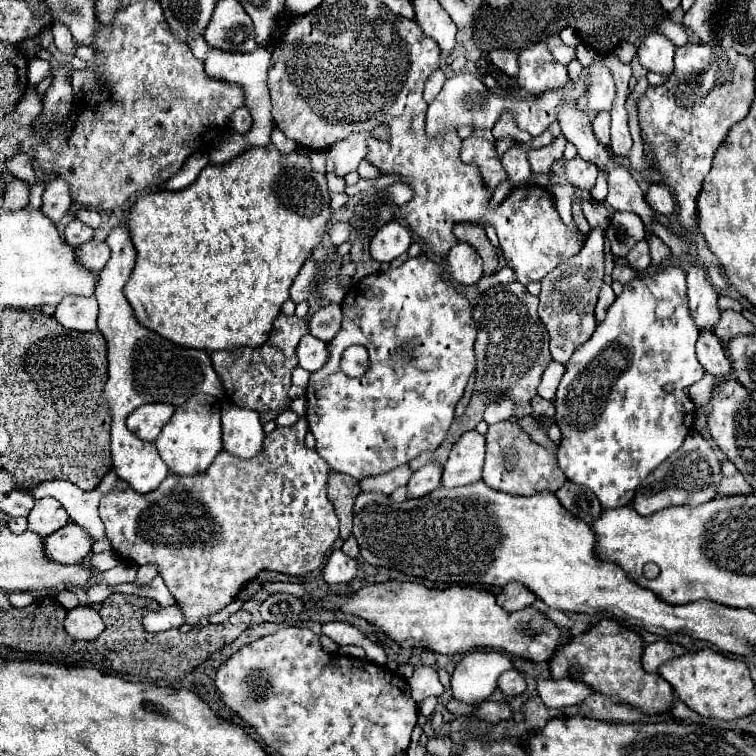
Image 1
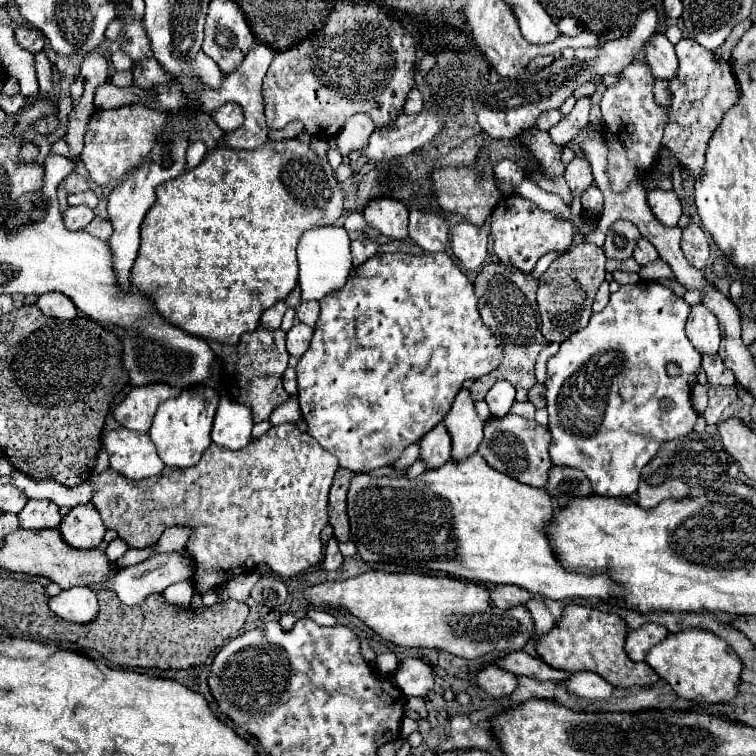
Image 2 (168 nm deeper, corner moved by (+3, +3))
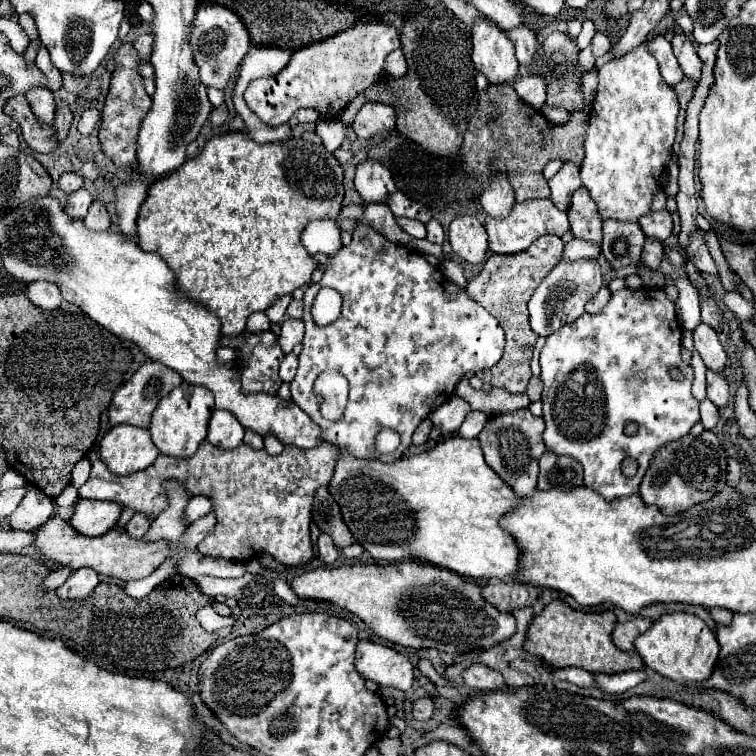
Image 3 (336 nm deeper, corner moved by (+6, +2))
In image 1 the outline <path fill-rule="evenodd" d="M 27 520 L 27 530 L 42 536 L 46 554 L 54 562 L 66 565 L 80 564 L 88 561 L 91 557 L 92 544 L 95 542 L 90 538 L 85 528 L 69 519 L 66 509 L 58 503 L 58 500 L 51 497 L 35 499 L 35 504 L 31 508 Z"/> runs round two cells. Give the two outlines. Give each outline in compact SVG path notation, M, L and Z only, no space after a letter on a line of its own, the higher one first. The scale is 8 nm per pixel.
M51 497L35 499L35 504L31 508L27 520L27 530L39 534L42 538L50 536L63 528L65 524L71 523L66 509L58 503L58 500Z
M74 521L43 538L47 556L54 562L66 565L88 561L94 543L86 529L75 524Z

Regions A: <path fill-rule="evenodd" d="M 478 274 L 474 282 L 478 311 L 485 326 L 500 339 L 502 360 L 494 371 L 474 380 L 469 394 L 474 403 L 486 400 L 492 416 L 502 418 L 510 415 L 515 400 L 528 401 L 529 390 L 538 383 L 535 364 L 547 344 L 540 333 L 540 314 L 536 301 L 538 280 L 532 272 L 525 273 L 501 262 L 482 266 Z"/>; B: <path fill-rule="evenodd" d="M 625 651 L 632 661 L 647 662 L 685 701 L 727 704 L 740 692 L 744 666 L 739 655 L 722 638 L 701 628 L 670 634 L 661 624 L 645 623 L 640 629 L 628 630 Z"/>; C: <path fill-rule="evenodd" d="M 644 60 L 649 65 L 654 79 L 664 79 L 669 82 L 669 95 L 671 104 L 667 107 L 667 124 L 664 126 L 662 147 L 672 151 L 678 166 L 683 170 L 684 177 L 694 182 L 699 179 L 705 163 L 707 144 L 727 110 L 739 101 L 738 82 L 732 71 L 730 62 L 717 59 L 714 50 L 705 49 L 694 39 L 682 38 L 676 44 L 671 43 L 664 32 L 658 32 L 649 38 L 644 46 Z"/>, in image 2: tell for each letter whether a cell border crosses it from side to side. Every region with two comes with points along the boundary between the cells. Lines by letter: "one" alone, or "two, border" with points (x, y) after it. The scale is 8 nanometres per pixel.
A: two, border (486, 399), (485, 395), (488, 389), (497, 380), (506, 380), (515, 389), (516, 399)
B: two, border (669, 633), (646, 653), (644, 661)
C: two, border (674, 44), (673, 48), (677, 59), (677, 67), (675, 74), (669, 81)

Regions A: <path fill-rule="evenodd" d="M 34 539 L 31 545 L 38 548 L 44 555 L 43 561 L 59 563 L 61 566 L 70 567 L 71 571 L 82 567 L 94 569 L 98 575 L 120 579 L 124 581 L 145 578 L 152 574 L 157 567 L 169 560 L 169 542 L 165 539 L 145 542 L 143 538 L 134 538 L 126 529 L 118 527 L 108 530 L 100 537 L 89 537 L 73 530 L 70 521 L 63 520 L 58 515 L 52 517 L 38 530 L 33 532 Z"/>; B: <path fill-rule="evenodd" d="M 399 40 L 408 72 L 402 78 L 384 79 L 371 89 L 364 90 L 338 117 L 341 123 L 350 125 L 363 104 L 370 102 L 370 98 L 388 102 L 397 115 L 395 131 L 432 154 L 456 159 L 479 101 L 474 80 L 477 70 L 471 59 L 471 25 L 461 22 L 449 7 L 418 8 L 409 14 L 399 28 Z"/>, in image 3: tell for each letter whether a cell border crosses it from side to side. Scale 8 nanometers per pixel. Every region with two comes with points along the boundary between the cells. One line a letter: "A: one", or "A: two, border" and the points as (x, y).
A: one
B: one

